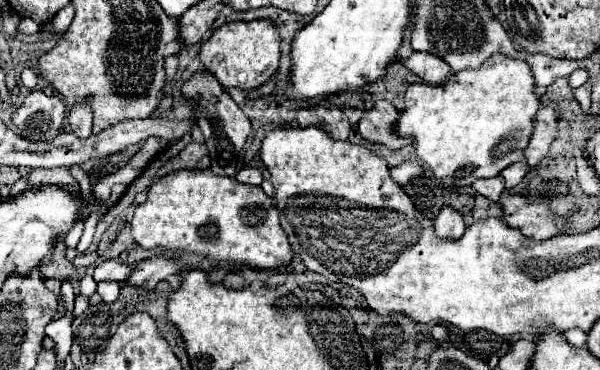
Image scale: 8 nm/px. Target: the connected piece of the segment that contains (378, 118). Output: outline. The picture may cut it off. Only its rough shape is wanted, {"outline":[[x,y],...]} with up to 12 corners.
{"outline":[[377,104],[359,120],[369,142],[399,150],[411,144],[395,130],[399,110]]}

